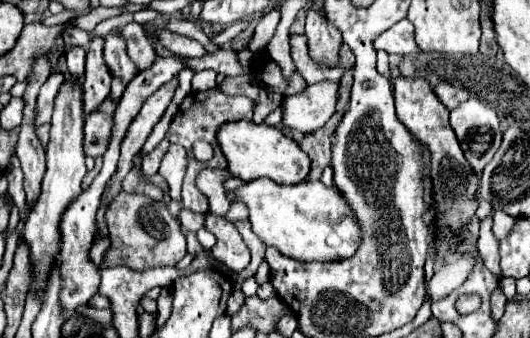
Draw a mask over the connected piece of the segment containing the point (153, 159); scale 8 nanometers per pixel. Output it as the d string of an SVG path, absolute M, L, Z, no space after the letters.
M213 87L213 89L209 89L209 91L203 91L203 93L189 93L189 95L183 99L183 103L179 105L179 111L177 111L177 115L175 115L175 121L173 121L171 129L167 131L167 135L163 137L163 141L161 141L149 155L145 155L145 159L143 159L143 173L147 173L147 175L155 175L155 173L157 173L157 169L159 169L159 165L161 165L161 159L163 159L163 155L167 153L167 149L169 149L171 143L179 143L179 145L183 145L183 147L189 151L195 139L205 139L207 143L213 145L215 155L213 155L213 159L207 161L207 163L197 163L195 159L191 159L191 169L187 169L187 179L191 179L191 185L187 185L187 207L185 207L185 209L191 209L191 211L195 211L195 213L197 213L197 209L209 209L209 201L207 201L207 197L197 189L195 177L197 177L197 173L199 173L201 169L207 169L207 167L209 167L209 169L225 169L225 167L227 167L227 159L225 159L225 155L221 153L219 143L217 143L217 131L219 131L221 125L231 123L231 121L241 121L241 119L251 121L253 109L255 109L253 99L249 99L249 97L245 97L245 95L227 95L227 93L219 91L217 87Z

